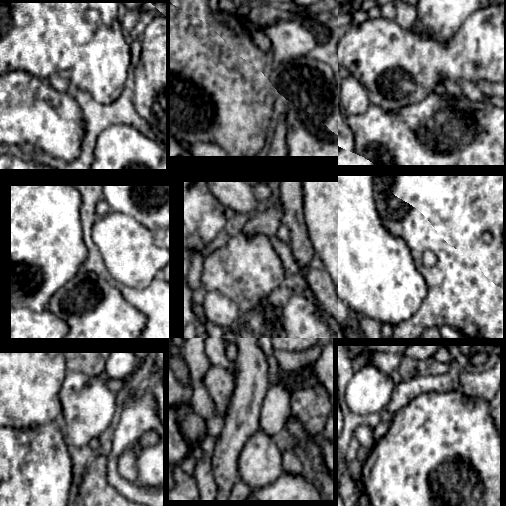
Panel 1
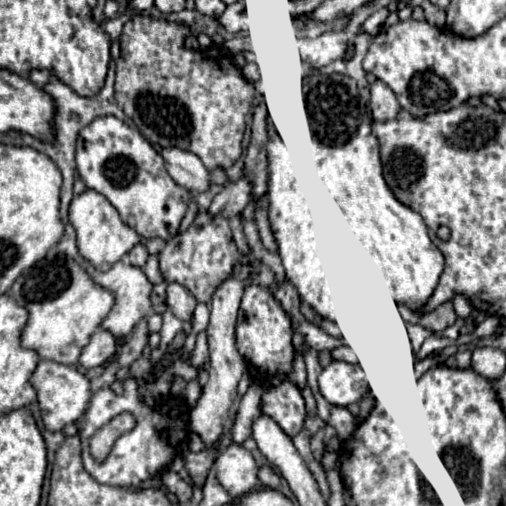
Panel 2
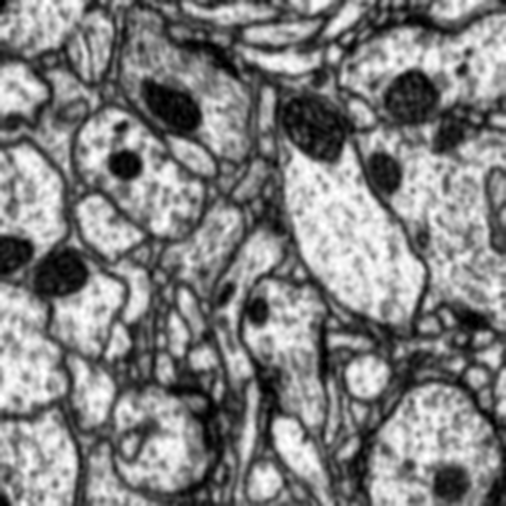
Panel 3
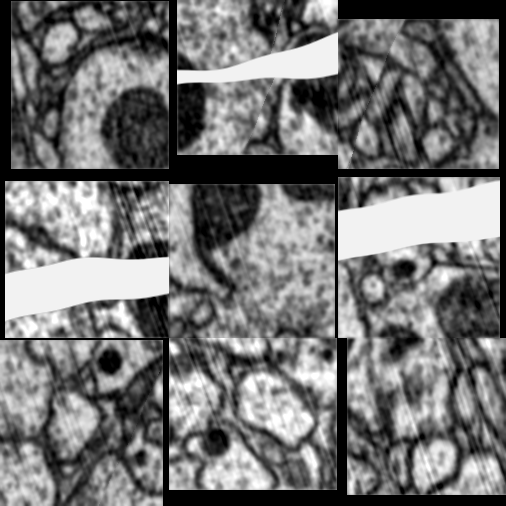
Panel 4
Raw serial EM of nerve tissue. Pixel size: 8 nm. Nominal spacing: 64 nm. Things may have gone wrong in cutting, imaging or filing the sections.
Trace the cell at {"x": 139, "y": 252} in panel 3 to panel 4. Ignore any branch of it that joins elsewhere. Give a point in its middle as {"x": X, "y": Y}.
{"x": 352, "y": 113}

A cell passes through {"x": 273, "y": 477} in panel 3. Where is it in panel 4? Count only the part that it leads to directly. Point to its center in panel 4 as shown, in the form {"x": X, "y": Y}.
{"x": 433, "y": 461}

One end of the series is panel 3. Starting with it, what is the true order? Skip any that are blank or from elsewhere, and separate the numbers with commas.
3, 2, 1, 4

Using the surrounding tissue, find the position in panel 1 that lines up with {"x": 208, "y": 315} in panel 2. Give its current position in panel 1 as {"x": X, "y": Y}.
{"x": 251, "y": 329}

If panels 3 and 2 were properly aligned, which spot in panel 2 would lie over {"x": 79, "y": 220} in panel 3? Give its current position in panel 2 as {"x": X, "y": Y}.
{"x": 77, "y": 221}

